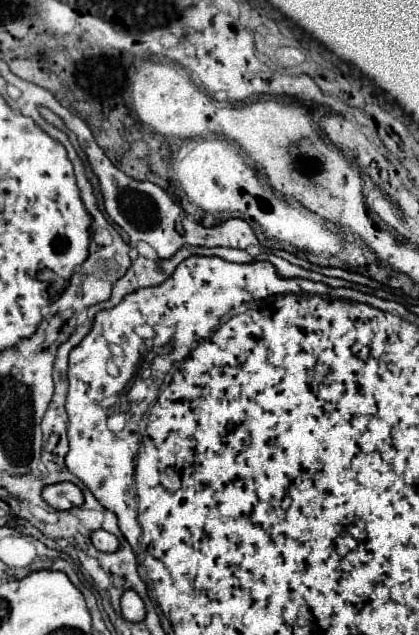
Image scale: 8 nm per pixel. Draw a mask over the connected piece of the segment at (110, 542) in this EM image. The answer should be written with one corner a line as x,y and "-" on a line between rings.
103,529
93,531
93,535
91,535
91,543
93,543
99,551
103,551
103,553
115,553
115,551
119,549
119,541
117,541
117,537
111,535
111,533
107,533
107,531
103,531

